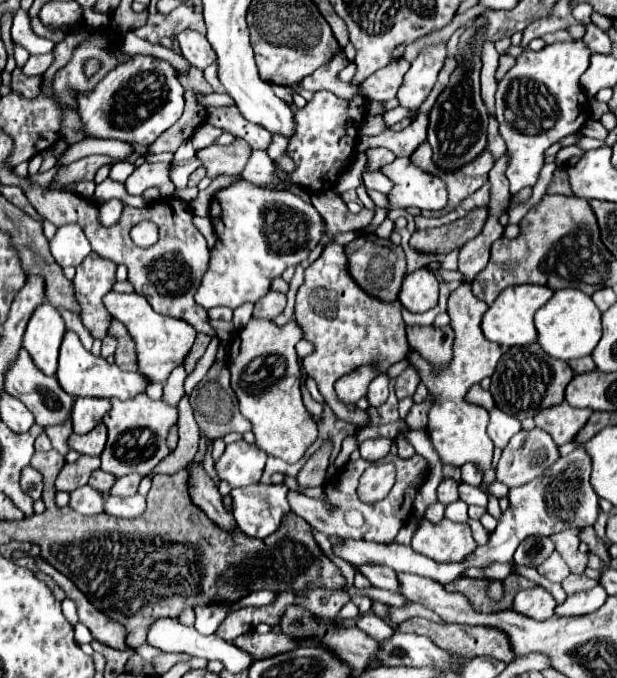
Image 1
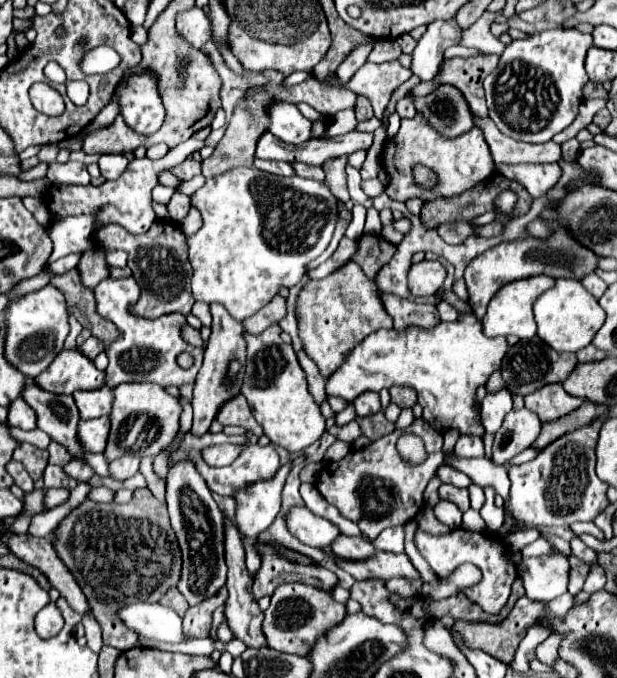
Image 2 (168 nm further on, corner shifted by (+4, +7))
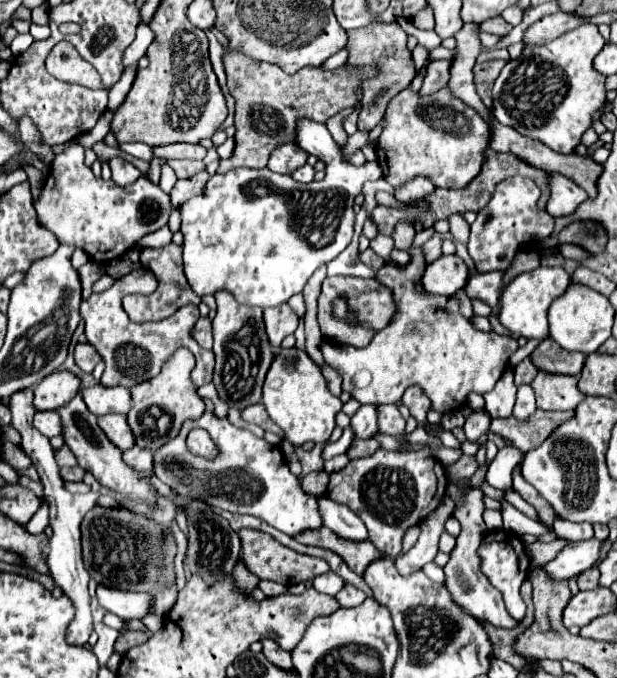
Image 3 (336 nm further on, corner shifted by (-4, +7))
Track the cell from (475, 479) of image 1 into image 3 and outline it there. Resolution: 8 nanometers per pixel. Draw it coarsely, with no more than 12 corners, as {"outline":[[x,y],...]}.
{"outline":[[474,409],[466,419],[464,431],[468,441],[488,431],[490,415],[484,409]]}

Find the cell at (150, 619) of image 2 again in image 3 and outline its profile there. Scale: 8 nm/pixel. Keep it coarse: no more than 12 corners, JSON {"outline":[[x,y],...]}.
{"outline":[[98,585],[100,607],[142,619],[152,609],[150,593]]}

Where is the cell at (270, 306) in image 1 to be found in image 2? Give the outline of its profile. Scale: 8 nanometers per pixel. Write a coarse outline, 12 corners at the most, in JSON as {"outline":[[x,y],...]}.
{"outline":[[276,295],[262,311],[244,319],[248,333],[262,333],[286,315],[286,299]]}

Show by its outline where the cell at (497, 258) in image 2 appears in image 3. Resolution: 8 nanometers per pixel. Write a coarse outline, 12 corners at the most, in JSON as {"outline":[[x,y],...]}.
{"outline":[[476,273],[464,291],[492,309],[498,305],[502,273]]}

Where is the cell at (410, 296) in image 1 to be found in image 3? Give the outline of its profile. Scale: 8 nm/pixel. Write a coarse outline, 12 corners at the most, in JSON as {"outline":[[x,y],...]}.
{"outline":[[458,255],[426,265],[426,291],[450,297],[464,289],[468,265]]}

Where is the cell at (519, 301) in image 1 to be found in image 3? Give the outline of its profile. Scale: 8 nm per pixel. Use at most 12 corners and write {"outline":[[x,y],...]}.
{"outline":[[562,267],[518,275],[500,297],[500,323],[548,335],[548,307],[570,285]]}

